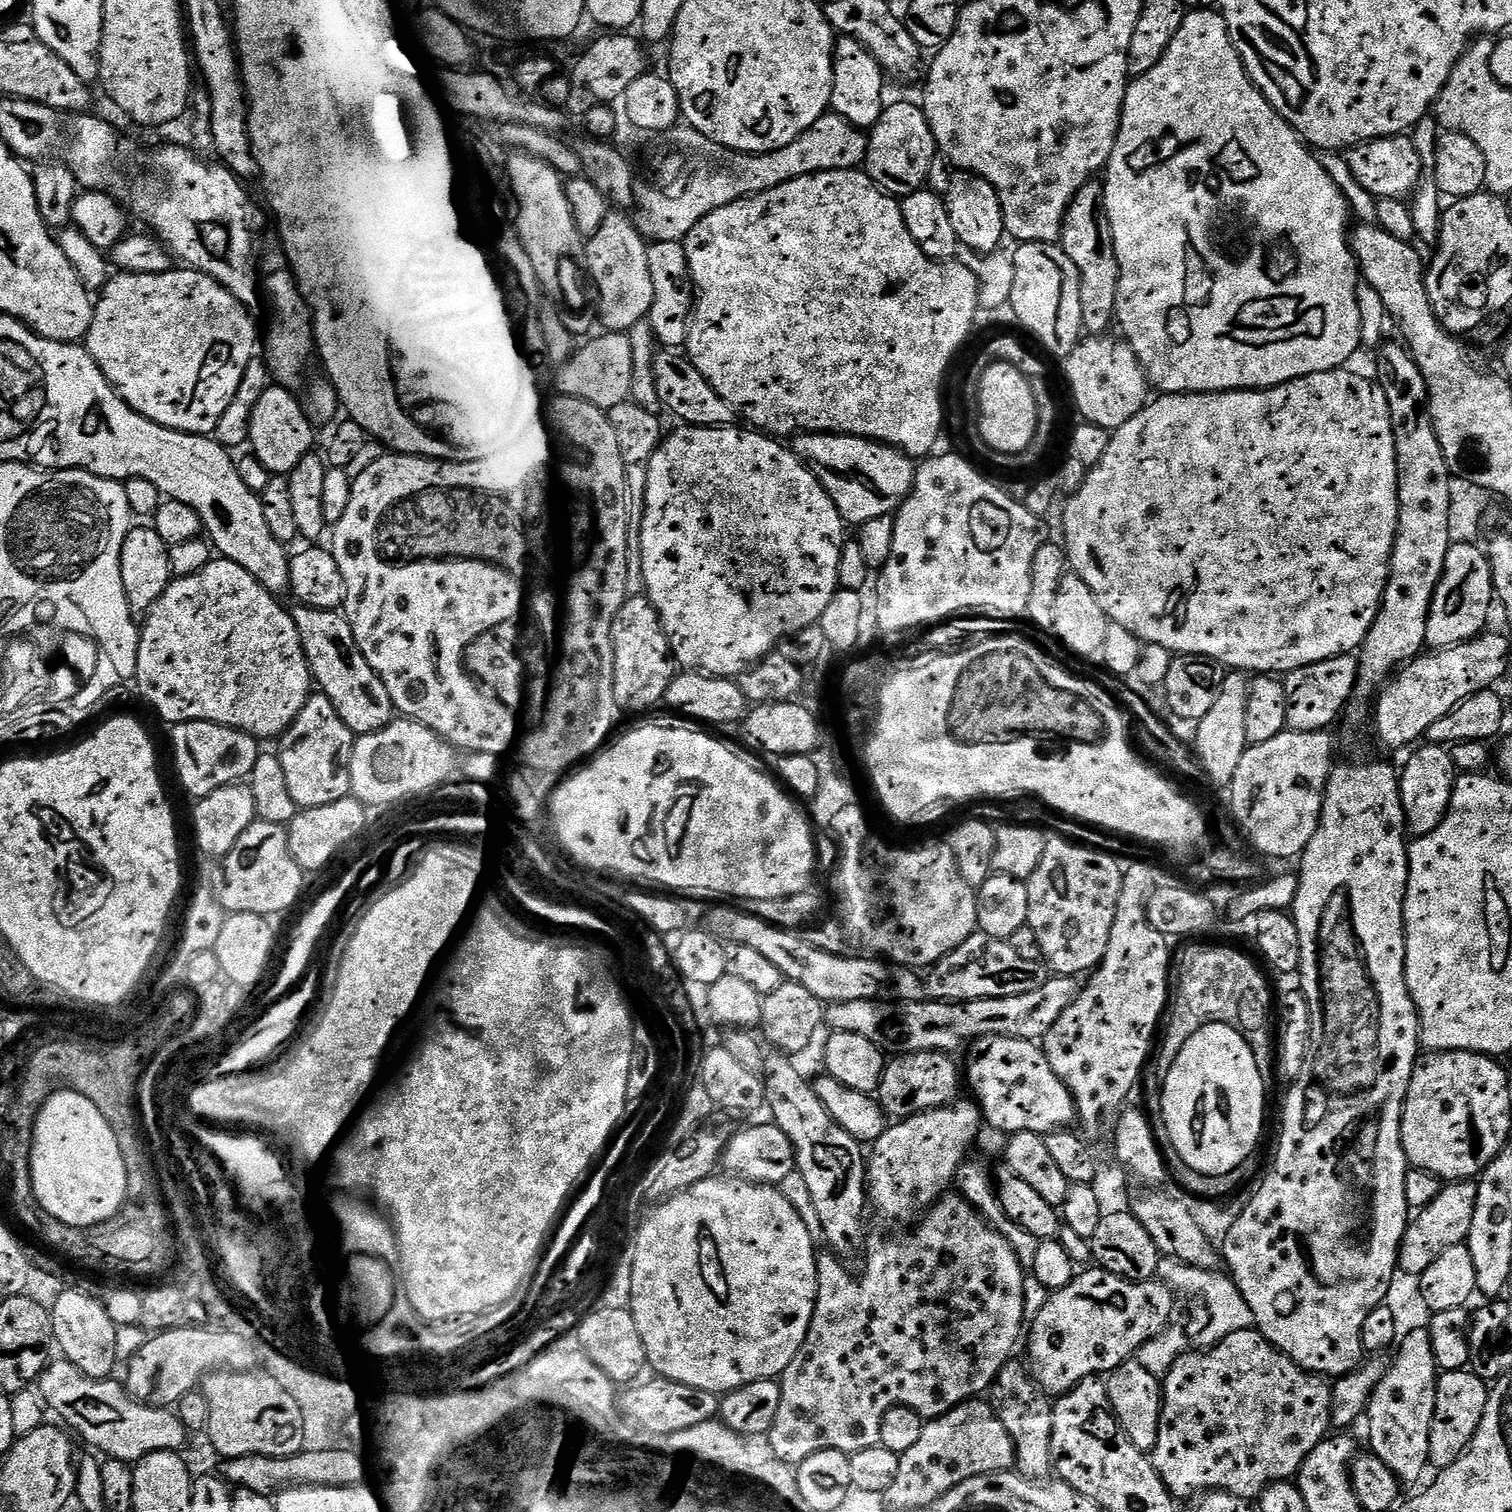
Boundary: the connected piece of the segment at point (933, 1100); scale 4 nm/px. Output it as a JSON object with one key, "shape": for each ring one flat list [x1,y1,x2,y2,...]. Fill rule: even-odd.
{"shape":[[915,1052,889,1059,878,1089,878,1099,885,1113,892,1118,907,1118,956,1103,962,1096,962,1068,952,1060,955,1059,946,1052]]}

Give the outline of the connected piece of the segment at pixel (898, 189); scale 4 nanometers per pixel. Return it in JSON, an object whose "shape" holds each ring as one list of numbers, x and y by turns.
{"shape":[[900,100,897,104,889,103,870,130,866,171,884,191,903,198,927,185,930,166,937,154,936,139,923,107,919,103]]}

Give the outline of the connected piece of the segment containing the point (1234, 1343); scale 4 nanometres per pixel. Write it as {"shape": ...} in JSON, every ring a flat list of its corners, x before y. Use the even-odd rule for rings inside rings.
{"shape":[[1247,1328,1212,1348,1188,1352,1174,1362,1162,1380,1160,1429,1150,1459,1177,1501,1188,1502,1201,1494,1223,1490,1252,1502,1271,1484,1291,1481,1299,1473,1305,1458,1329,1435,1331,1422,1332,1384,1323,1376,1303,1372,1259,1330]]}

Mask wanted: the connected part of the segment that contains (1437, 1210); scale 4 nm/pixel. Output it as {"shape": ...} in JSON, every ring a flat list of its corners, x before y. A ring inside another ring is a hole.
{"shape":[[1448,1182,1443,1185,1438,1194,1438,1198,1434,1198,1434,1202,1430,1202,1430,1206,1419,1209,1411,1217,1408,1229,1404,1231,1404,1241,1400,1244,1400,1258,1398,1268,1401,1273,1404,1272,1412,1278,1418,1278,1426,1270,1430,1270,1430,1265,1436,1261,1438,1254,1443,1254,1446,1250,1450,1250,1450,1246,1458,1246,1467,1241,1470,1234,1470,1226,1474,1222,1474,1206,1476,1205,1476,1184,1472,1182]]}

